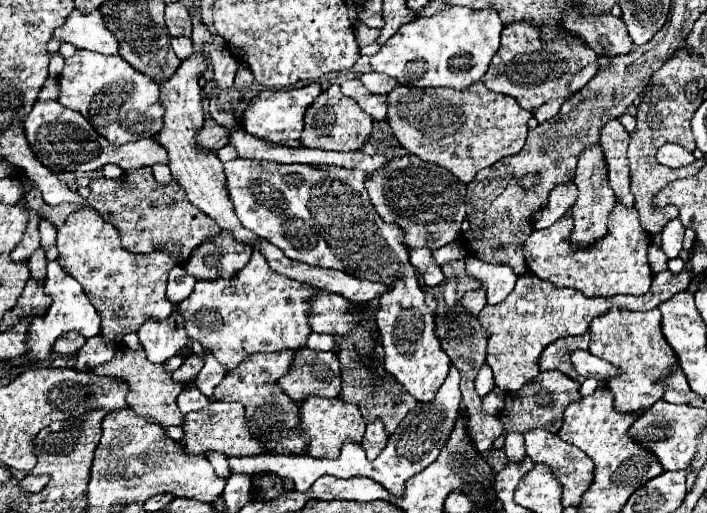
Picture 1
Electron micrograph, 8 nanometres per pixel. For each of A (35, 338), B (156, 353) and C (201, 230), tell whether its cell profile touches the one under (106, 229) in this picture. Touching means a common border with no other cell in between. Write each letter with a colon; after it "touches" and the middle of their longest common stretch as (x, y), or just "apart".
A: touches (84, 293)
B: touches (155, 320)
C: touches (121, 239)

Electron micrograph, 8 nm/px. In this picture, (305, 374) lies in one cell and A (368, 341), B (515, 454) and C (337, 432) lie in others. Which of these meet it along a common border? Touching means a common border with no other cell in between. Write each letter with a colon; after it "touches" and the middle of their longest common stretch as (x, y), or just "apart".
A: touches (341, 371)
B: apart
C: touches (318, 395)

